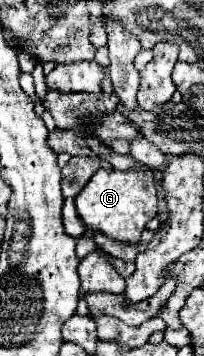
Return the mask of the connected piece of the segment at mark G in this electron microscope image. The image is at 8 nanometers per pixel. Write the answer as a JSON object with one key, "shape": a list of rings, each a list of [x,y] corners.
{"shape":[[[98,169],[86,183],[86,187],[76,195],[74,203],[86,231],[102,233],[108,239],[134,245],[140,241],[140,233],[144,231],[146,223],[154,219],[158,213],[154,175],[152,171],[136,171],[136,169],[128,171]]]}

